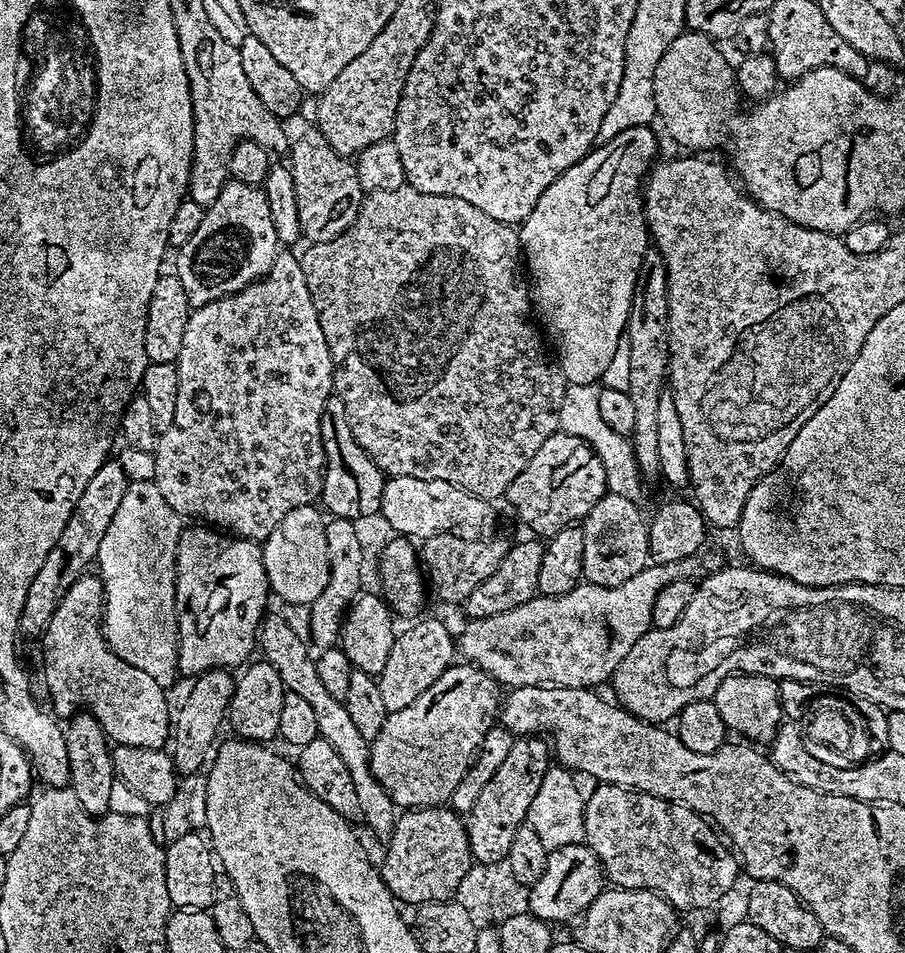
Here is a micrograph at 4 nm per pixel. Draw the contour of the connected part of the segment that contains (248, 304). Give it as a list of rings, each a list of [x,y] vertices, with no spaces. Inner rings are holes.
[[[292,250],[277,251],[270,270],[263,280],[256,281],[250,287],[232,296],[223,296],[221,300],[210,302],[201,308],[192,308],[188,313],[186,334],[182,334],[182,350],[175,362],[178,370],[178,406],[174,406],[174,424],[159,433],[154,449],[154,482],[166,498],[166,502],[182,518],[211,526],[216,530],[239,536],[241,540],[263,542],[264,539],[290,514],[290,510],[298,510],[298,506],[315,505],[320,499],[322,478],[324,477],[324,447],[322,446],[322,418],[328,397],[333,395],[332,359],[330,346],[326,342],[326,334],[322,334],[322,326],[318,322],[318,310],[314,310],[314,302],[310,290],[306,286],[306,274],[302,274],[300,257]]]

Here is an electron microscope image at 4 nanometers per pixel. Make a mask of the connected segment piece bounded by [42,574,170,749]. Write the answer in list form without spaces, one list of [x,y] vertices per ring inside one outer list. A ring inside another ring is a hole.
[[[85,574],[66,590],[66,598],[58,602],[54,618],[42,633],[44,640],[44,684],[48,687],[48,696],[52,699],[51,711],[57,717],[68,718],[73,715],[72,704],[80,704],[91,712],[92,717],[100,724],[104,733],[113,745],[126,748],[159,748],[163,749],[170,740],[170,712],[166,690],[148,674],[142,674],[130,662],[122,662],[108,649],[102,631],[102,609],[104,607],[104,584],[99,575]]]

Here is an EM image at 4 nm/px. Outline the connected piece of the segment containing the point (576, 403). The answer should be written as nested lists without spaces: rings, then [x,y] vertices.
[[[568,384],[559,399],[559,431],[570,434],[574,438],[582,438],[594,450],[594,454],[598,454],[598,458],[602,458],[602,466],[606,466],[608,492],[637,502],[643,501],[646,484],[638,470],[638,462],[634,458],[632,441],[622,434],[614,434],[614,430],[610,430],[610,426],[606,426],[602,413],[598,411],[599,393],[600,388],[596,384]]]

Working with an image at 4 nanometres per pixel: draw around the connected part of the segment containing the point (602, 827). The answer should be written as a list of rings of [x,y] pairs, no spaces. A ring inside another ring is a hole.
[[[613,784],[595,785],[596,789],[587,793],[584,801],[584,843],[598,858],[598,862],[604,867],[605,877],[617,888],[645,888],[651,892],[656,892],[662,898],[666,898],[672,903],[673,908],[683,910],[683,908],[708,908],[711,904],[716,904],[732,887],[736,884],[736,875],[741,875],[742,865],[733,849],[726,843],[725,837],[705,817],[698,815],[694,810],[690,810],[684,804],[673,804],[670,800],[664,800],[660,796],[651,796],[645,792],[629,790],[622,786]]]

